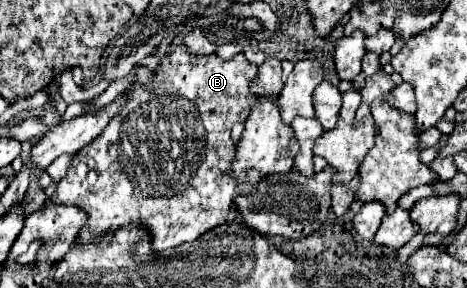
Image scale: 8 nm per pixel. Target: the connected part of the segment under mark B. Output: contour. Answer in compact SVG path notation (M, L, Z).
M184 43L168 51L160 61L154 85L150 89L132 91L126 107L112 119L102 135L78 151L66 177L58 183L52 201L78 205L88 211L90 217L76 241L90 243L122 225L142 223L154 235L154 251L166 251L226 223L236 197L236 181L230 175L236 145L230 137L230 129L238 121L244 123L258 101L248 89L254 71L256 65L248 63L242 53L224 61L218 55L192 55Z

